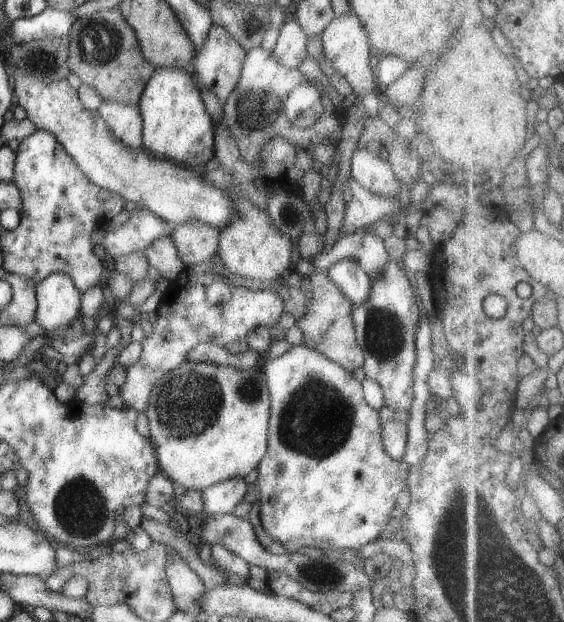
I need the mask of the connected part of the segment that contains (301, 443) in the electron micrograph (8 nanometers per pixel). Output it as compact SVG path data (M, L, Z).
M292 345L289 351L268 361L264 374L271 405L268 447L256 468L264 531L274 541L280 541L288 553L298 553L309 546L322 551L357 551L385 536L398 495L407 489L410 467L386 453L379 412L367 404L363 382L353 378L352 371L306 345Z

